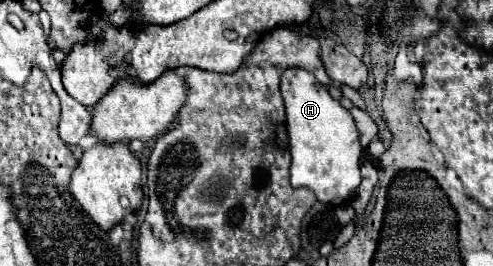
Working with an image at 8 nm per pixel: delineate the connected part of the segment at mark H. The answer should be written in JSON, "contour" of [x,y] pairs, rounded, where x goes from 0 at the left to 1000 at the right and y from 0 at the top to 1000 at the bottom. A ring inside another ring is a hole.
{"contour":[[[586,256],[574,271],[570,361],[578,383],[590,549],[590,699],[631,707],[647,759],[712,759],[732,684],[728,617],[736,594],[736,549],[728,541],[728,496],[708,414],[667,353],[659,316],[643,308],[635,278],[611,256]]]}

